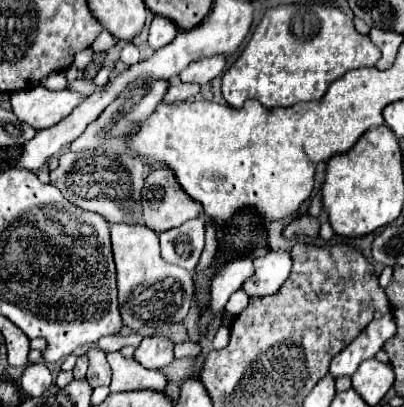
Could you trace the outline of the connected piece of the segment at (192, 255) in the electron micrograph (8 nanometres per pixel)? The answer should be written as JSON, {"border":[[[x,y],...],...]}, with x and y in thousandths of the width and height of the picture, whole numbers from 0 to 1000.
{"border":[[[505,536],[465,541],[436,560],[421,560],[396,575],[401,634],[421,649],[475,663],[490,649],[490,634],[505,609]]]}

